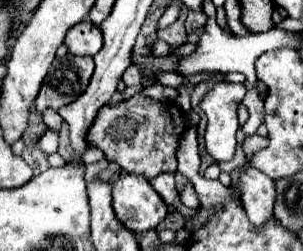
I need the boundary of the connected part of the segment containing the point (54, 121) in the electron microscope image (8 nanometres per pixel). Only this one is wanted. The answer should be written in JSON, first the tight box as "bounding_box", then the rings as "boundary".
{"bounding_box":[43,109,63,132],"boundary":[[[46,109],[45,113],[43,113],[43,120],[49,128],[57,132],[60,131],[63,119],[57,112],[52,109]]]}

